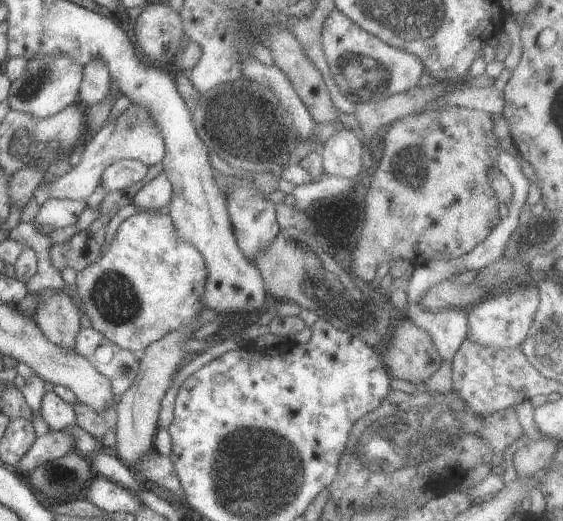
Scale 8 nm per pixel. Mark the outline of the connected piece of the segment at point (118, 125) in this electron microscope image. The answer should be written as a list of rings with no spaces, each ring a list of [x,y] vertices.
[[[130,104],[123,112],[111,121],[105,122],[97,132],[85,141],[82,155],[76,166],[72,166],[61,178],[55,178],[51,182],[44,180],[33,190],[33,198],[37,204],[41,205],[49,198],[71,199],[72,201],[86,200],[95,190],[99,178],[106,166],[112,162],[127,159],[139,160],[141,164],[150,167],[159,163],[164,155],[163,138],[153,122],[151,114],[137,106]]]

